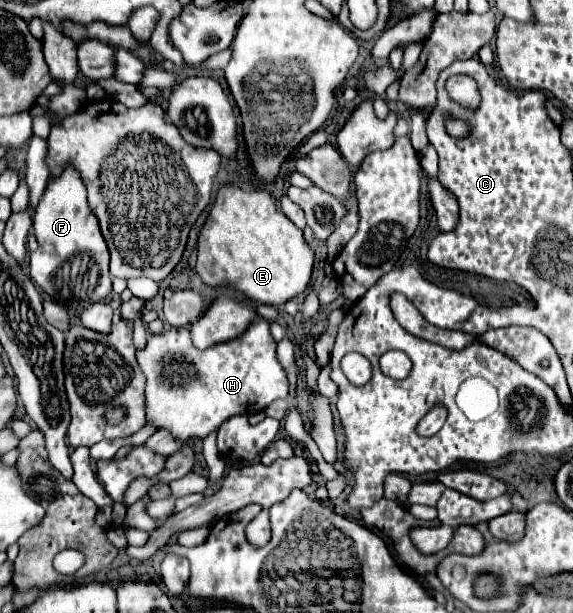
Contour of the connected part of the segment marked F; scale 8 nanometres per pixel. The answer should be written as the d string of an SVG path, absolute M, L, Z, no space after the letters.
M66 165L62 175L48 179L34 213L38 249L30 255L30 277L46 295L74 311L82 311L88 305L104 301L112 291L108 245L86 199L86 185L82 183L80 173L74 165Z

